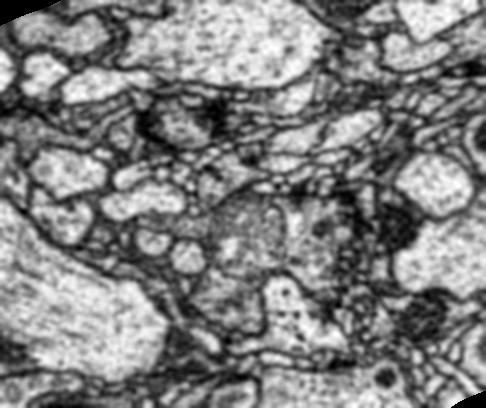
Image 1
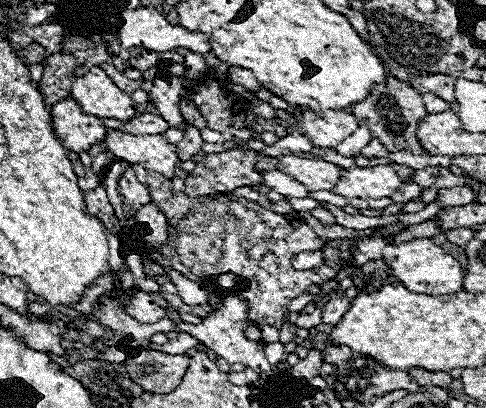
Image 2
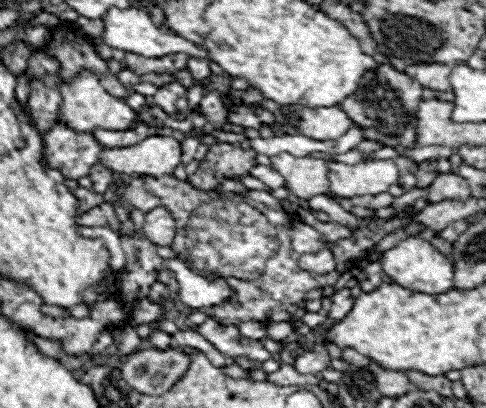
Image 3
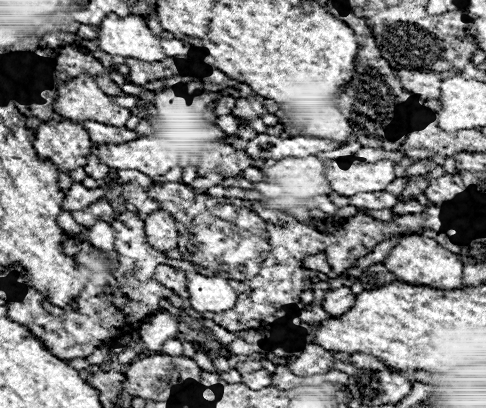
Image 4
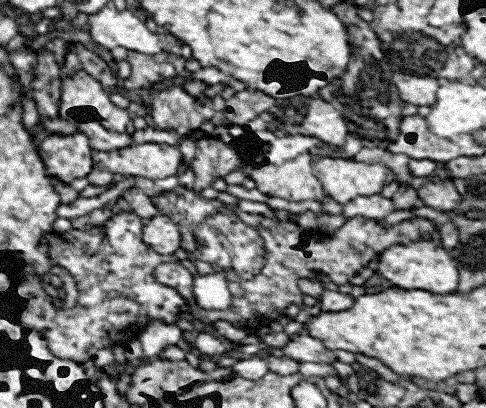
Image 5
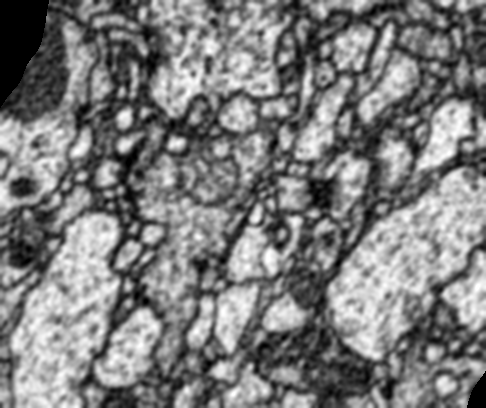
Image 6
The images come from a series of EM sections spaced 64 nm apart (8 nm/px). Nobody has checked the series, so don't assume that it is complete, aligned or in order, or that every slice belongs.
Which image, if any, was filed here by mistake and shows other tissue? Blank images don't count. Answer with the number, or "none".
none

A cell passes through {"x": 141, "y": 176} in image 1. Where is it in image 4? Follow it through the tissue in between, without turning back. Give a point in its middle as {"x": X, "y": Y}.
{"x": 99, "y": 134}

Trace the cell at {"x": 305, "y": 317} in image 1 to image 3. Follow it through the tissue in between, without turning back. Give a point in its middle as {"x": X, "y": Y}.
{"x": 226, "y": 338}

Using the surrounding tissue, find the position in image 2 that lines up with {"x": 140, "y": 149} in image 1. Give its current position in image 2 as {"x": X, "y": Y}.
{"x": 171, "y": 108}

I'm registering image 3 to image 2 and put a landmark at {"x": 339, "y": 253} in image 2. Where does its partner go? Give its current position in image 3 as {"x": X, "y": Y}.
{"x": 341, "y": 256}

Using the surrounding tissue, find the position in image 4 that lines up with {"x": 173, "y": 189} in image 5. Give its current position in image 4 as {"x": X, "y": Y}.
{"x": 172, "y": 185}

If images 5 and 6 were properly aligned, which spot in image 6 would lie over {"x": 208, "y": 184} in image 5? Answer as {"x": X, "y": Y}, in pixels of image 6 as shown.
{"x": 270, "y": 182}

